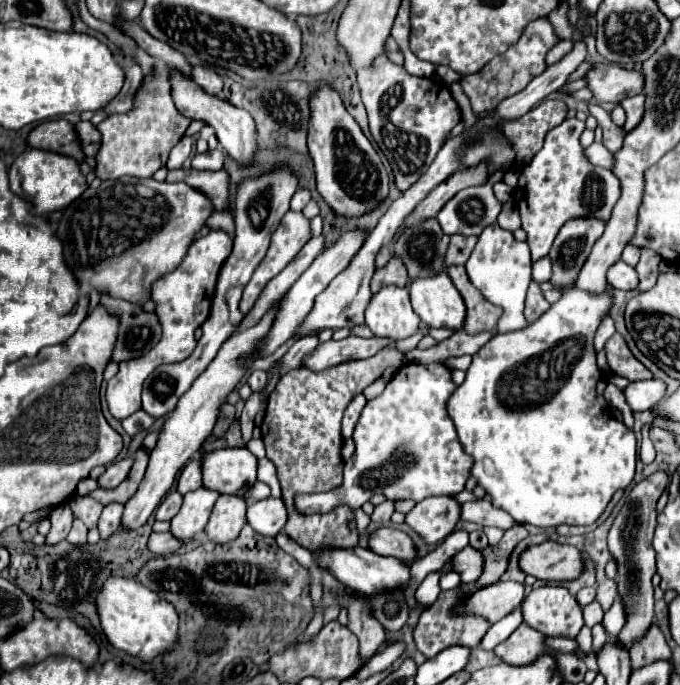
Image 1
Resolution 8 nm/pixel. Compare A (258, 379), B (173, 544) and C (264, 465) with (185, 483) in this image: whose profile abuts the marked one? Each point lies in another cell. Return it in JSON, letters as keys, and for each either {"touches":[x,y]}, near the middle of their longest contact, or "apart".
{"A":"apart","B":"apart","C":"apart"}

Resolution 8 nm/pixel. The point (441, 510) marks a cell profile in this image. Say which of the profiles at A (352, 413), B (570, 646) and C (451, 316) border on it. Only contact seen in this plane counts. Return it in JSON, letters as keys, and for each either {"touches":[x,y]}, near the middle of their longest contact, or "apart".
{"A":"apart","B":"apart","C":"apart"}

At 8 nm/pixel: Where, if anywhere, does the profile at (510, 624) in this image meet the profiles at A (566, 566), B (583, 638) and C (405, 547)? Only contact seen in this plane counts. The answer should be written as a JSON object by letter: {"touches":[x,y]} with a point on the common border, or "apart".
{"A":"apart","B":"apart","C":"apart"}

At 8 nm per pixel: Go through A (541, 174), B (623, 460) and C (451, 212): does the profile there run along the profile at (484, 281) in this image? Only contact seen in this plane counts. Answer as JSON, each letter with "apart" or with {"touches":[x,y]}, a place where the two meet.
{"A":{"touches":[529,252]},"B":{"touches":[512,331]},"C":{"touches":[485,228]}}

